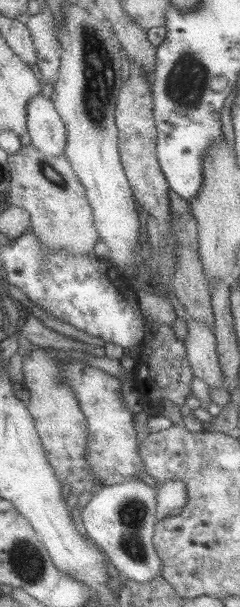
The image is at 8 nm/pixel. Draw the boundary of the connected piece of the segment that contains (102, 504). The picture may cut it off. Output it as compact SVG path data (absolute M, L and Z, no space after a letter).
M132 479L104 485L93 494L79 518L86 528L86 536L105 552L117 577L146 582L161 574L160 557L153 545L156 512L156 488L141 479Z

